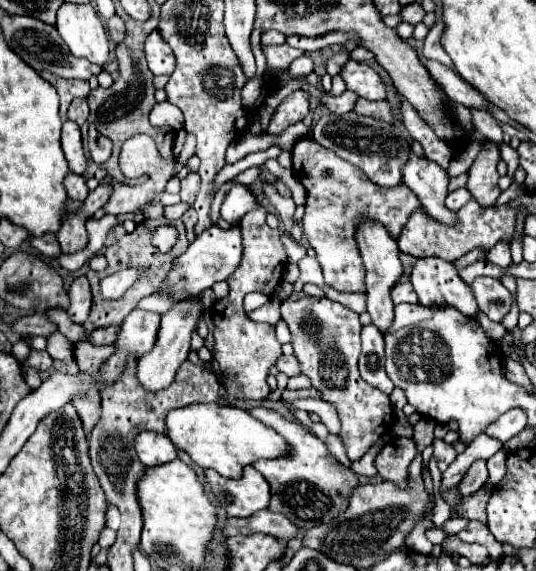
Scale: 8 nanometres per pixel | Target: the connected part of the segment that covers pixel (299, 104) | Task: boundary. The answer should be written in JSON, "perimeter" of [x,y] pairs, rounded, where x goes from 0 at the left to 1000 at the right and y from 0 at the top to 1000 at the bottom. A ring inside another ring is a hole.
{"perimeter":[[[550,158],[517,186],[498,231],[524,235],[535,221],[565,210],[573,200],[576,200],[576,168],[565,158]]]}

